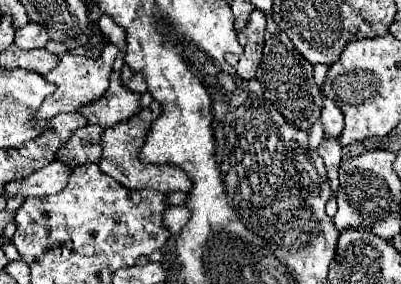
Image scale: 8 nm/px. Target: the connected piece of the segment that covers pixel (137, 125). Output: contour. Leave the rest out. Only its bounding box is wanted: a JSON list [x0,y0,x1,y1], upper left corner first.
[100,103,192,195]

